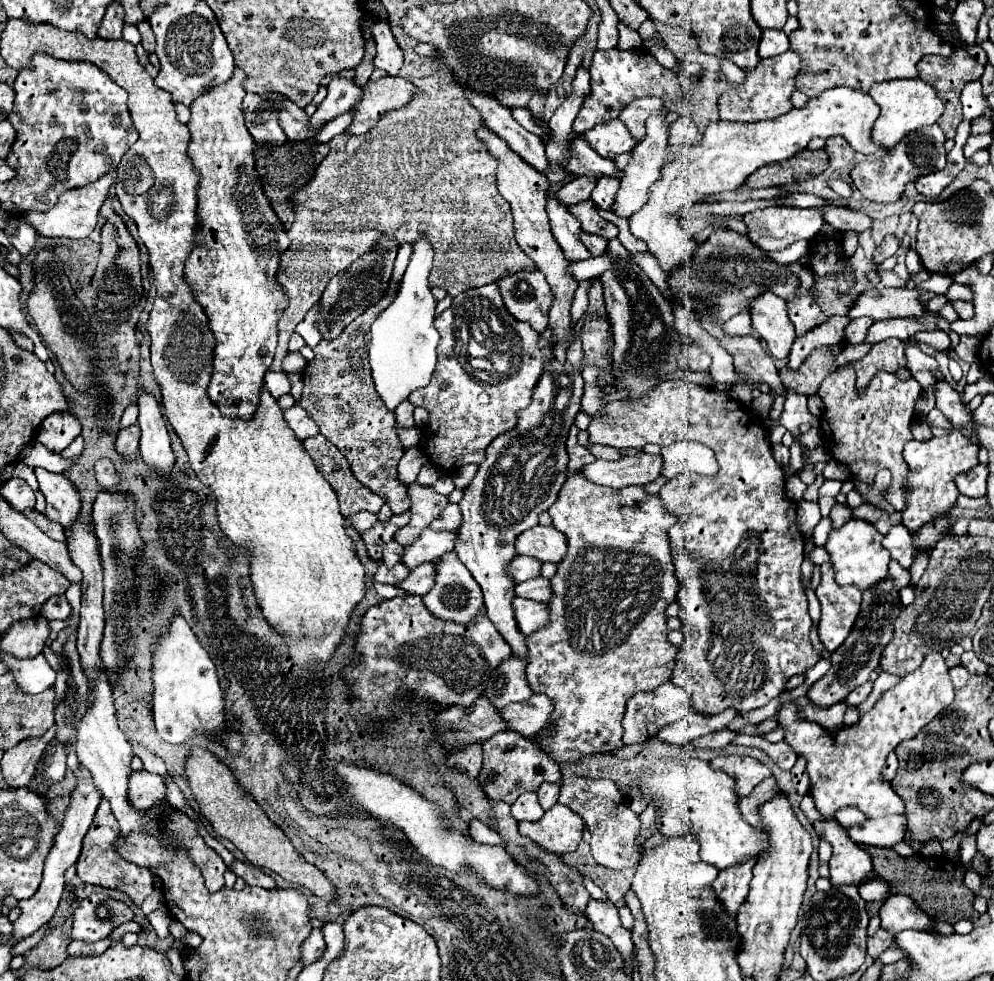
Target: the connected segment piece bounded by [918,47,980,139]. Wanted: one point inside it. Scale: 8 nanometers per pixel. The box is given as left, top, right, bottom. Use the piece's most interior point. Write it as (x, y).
(949, 75)

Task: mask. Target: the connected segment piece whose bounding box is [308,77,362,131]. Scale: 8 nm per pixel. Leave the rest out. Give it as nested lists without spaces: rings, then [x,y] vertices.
[[[334,77],[332,83],[328,85],[328,95],[316,109],[316,113],[310,117],[308,127],[310,129],[322,129],[326,123],[336,119],[338,115],[350,111],[362,97],[362,89],[354,85],[352,79],[340,79]]]

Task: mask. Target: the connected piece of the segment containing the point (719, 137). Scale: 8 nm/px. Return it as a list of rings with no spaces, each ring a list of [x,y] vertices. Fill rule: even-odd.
[[[834,87],[810,99],[806,107],[792,109],[776,119],[758,123],[728,123],[714,121],[704,129],[702,139],[688,147],[678,149],[674,159],[664,163],[664,173],[648,193],[648,201],[640,211],[630,217],[630,231],[636,239],[648,245],[650,255],[656,257],[664,275],[672,275],[678,267],[690,267],[696,239],[684,229],[680,211],[706,201],[724,191],[736,191],[746,179],[762,165],[774,161],[786,161],[802,151],[814,137],[844,137],[854,151],[872,155],[880,149],[872,141],[872,125],[880,113],[880,107],[868,93],[860,93],[848,87]]]

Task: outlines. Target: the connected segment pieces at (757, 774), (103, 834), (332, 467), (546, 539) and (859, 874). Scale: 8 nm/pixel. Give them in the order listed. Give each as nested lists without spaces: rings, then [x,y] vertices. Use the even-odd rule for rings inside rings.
[[[736,755],[716,757],[710,761],[710,765],[712,769],[720,769],[728,773],[736,781],[738,797],[748,797],[748,793],[752,793],[752,789],[760,781],[772,777],[772,771],[752,757],[736,757]]]
[[[100,801],[100,809],[96,809],[96,817],[84,837],[84,845],[82,845],[82,855],[76,863],[78,869],[78,877],[84,883],[92,883],[92,885],[102,885],[102,887],[116,887],[122,889],[126,895],[132,897],[132,901],[136,905],[142,905],[142,897],[148,897],[150,891],[154,891],[154,875],[150,869],[146,867],[138,867],[130,861],[126,861],[124,857],[120,857],[120,853],[116,853],[116,841],[120,839],[120,827],[116,825],[116,819],[112,817],[110,805],[108,801]]]
[[[318,433],[316,437],[308,437],[302,445],[304,445],[304,449],[308,451],[308,455],[312,457],[316,469],[324,475],[324,479],[326,479],[326,481],[332,485],[332,489],[336,491],[338,503],[340,503],[340,513],[342,513],[344,517],[348,517],[348,515],[352,515],[352,513],[358,513],[358,511],[370,511],[370,513],[378,513],[378,511],[380,511],[380,507],[384,505],[384,499],[378,497],[376,493],[372,493],[372,491],[370,491],[368,487],[364,487],[360,481],[356,481],[356,477],[354,477],[354,473],[350,471],[350,465],[348,465],[348,461],[344,459],[344,455],[342,455],[322,433]]]
[[[536,525],[516,539],[516,553],[544,563],[558,563],[566,553],[566,537],[554,527]]]
[[[836,821],[814,823],[816,833],[832,845],[830,881],[832,885],[862,885],[872,879],[872,859],[856,843],[848,839],[846,829]]]

